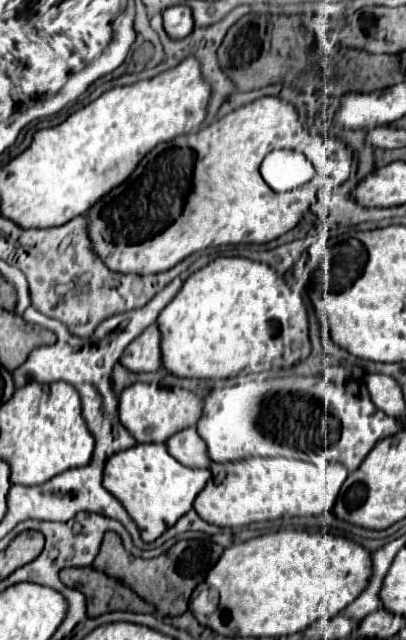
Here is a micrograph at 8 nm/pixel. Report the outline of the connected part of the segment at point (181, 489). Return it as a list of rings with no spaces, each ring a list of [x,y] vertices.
[[[139,443],[131,449],[119,451],[105,463],[103,471],[105,489],[123,503],[131,519],[137,521],[141,537],[147,543],[153,543],[193,509],[195,497],[203,491],[209,479],[209,469],[191,469],[181,465],[169,455],[165,443]]]

